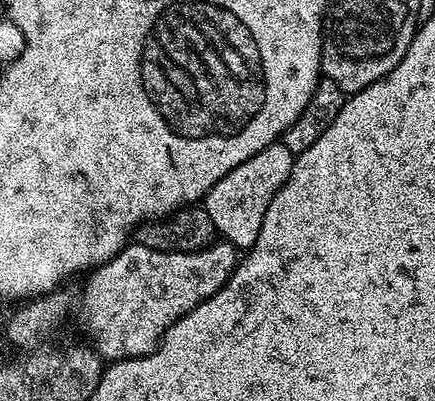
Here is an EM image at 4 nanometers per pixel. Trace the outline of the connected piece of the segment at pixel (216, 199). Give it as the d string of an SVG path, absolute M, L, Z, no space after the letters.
M280 143L264 147L252 159L244 159L240 167L232 167L220 183L216 183L207 191L204 207L214 224L215 234L221 240L230 242L235 249L245 251L251 249L260 235L260 227L264 223L264 211L268 211L268 203L284 187L294 166L295 153L288 151Z

